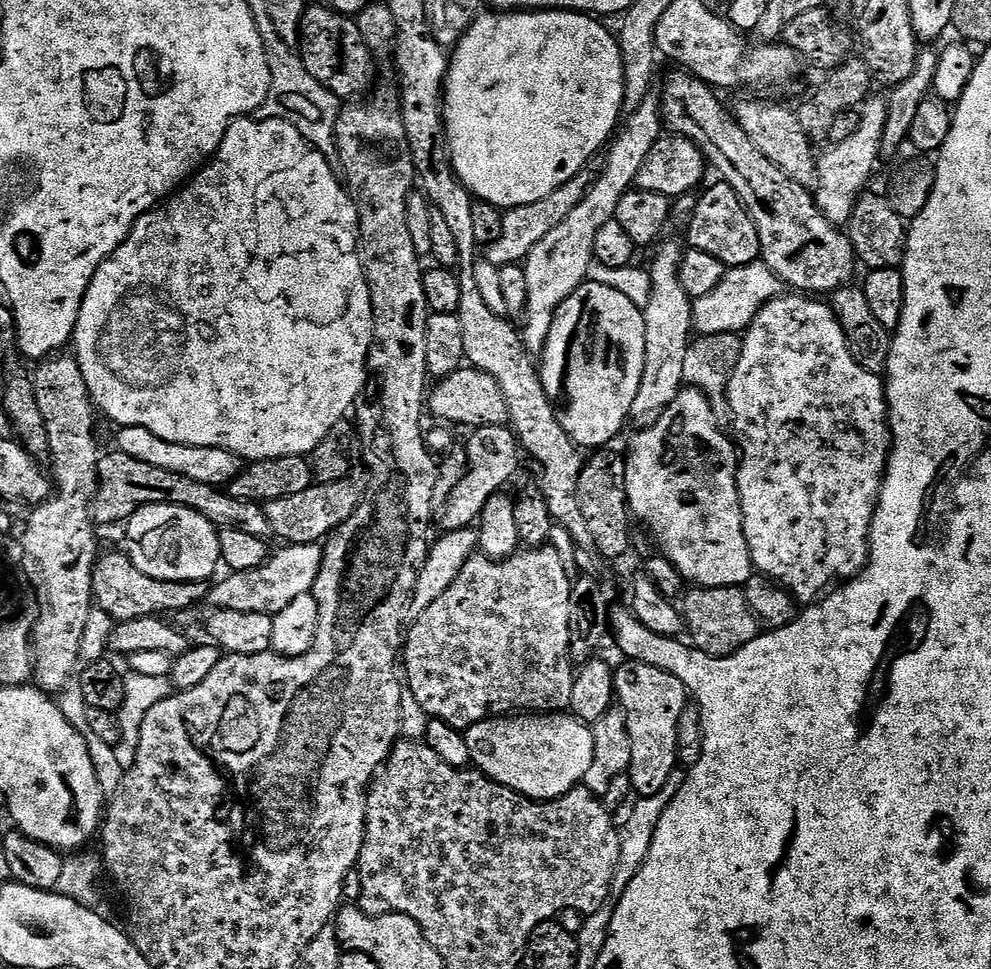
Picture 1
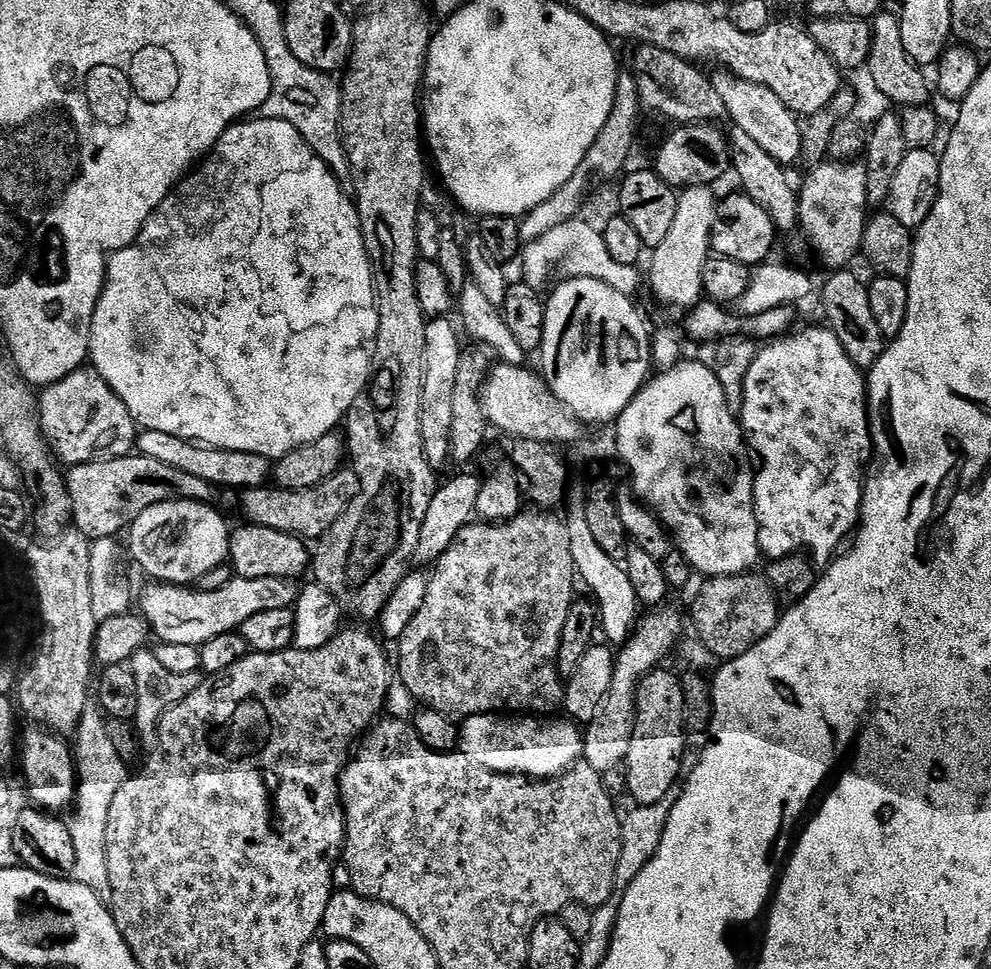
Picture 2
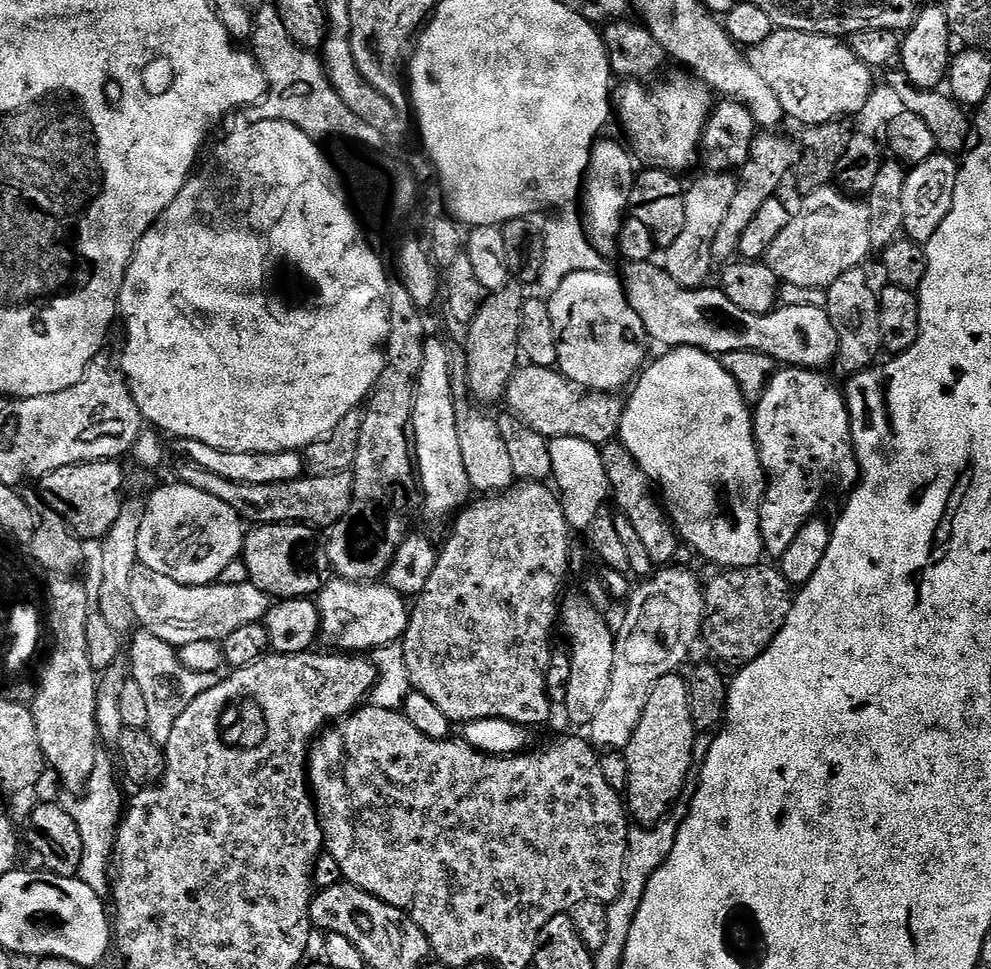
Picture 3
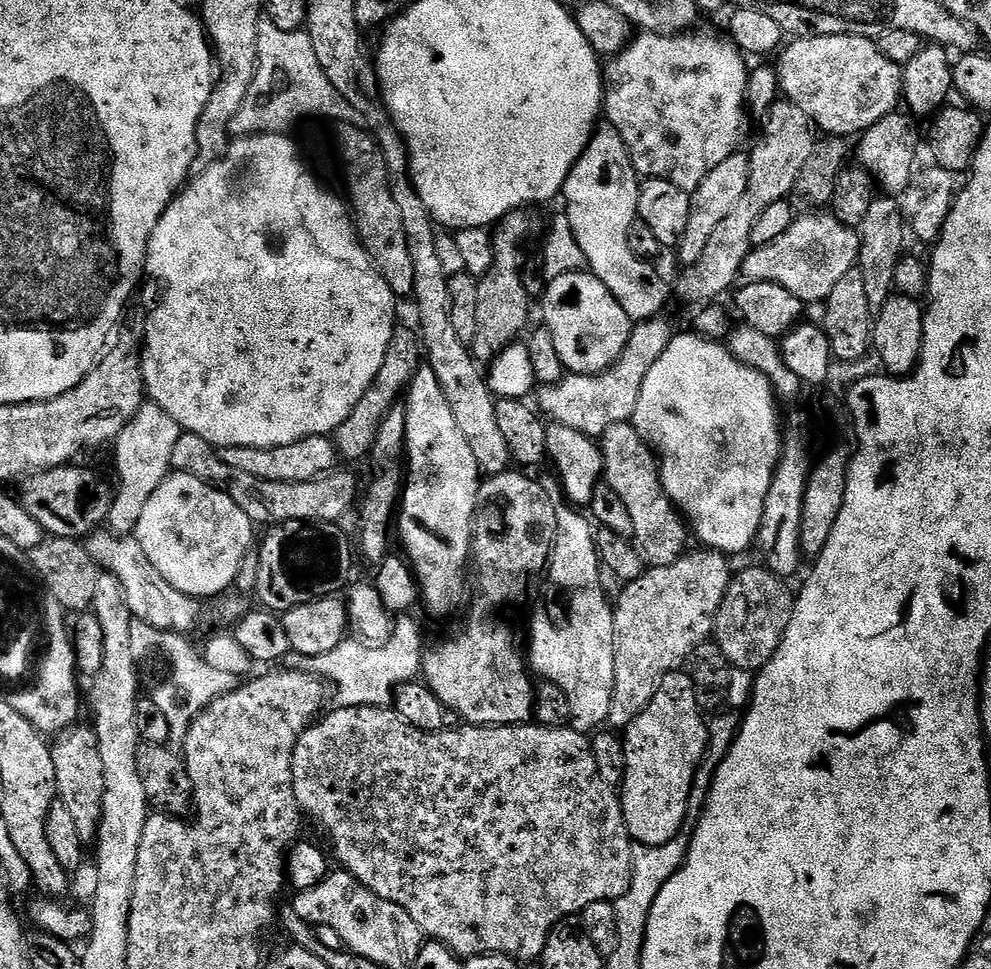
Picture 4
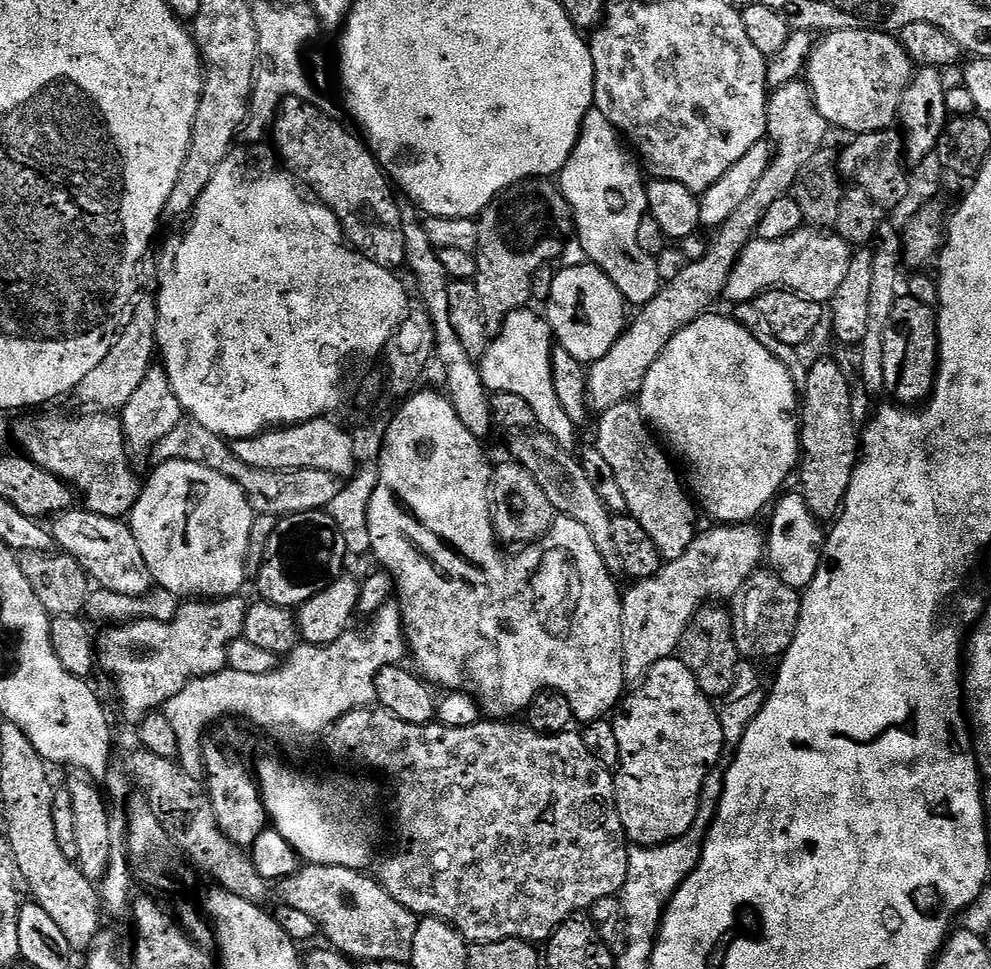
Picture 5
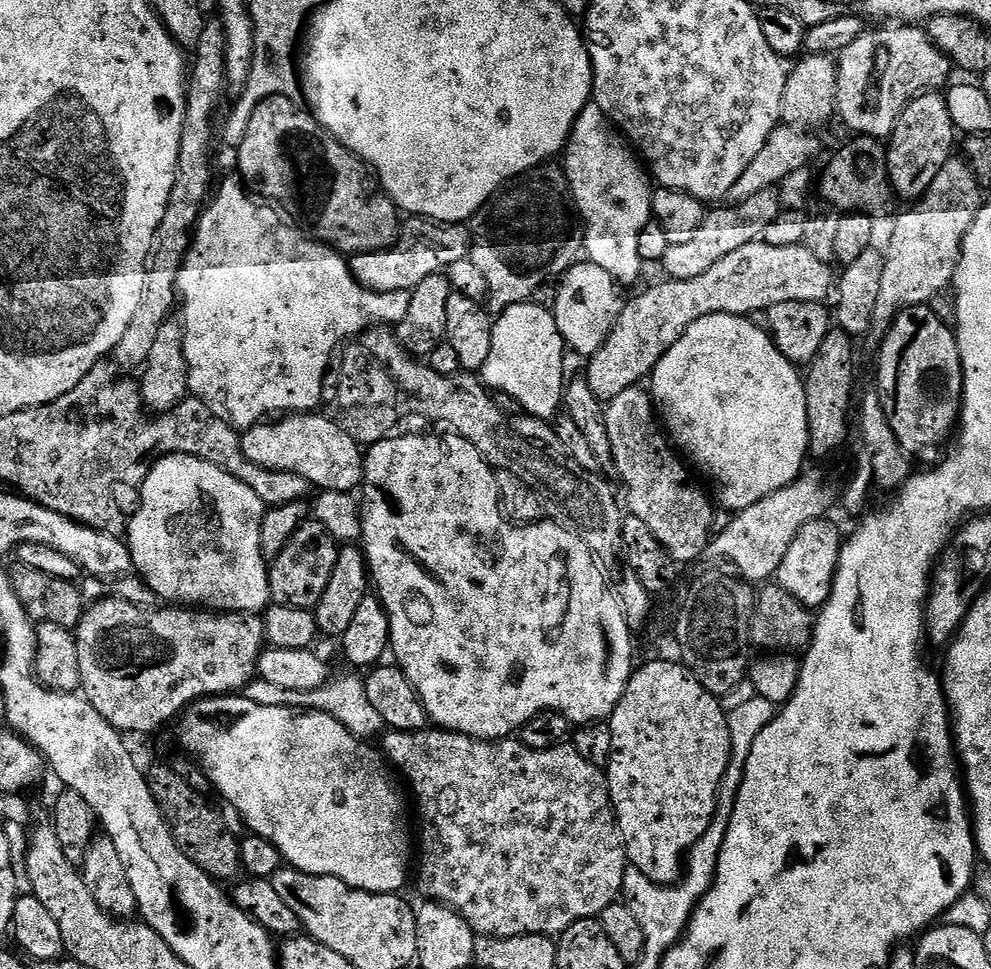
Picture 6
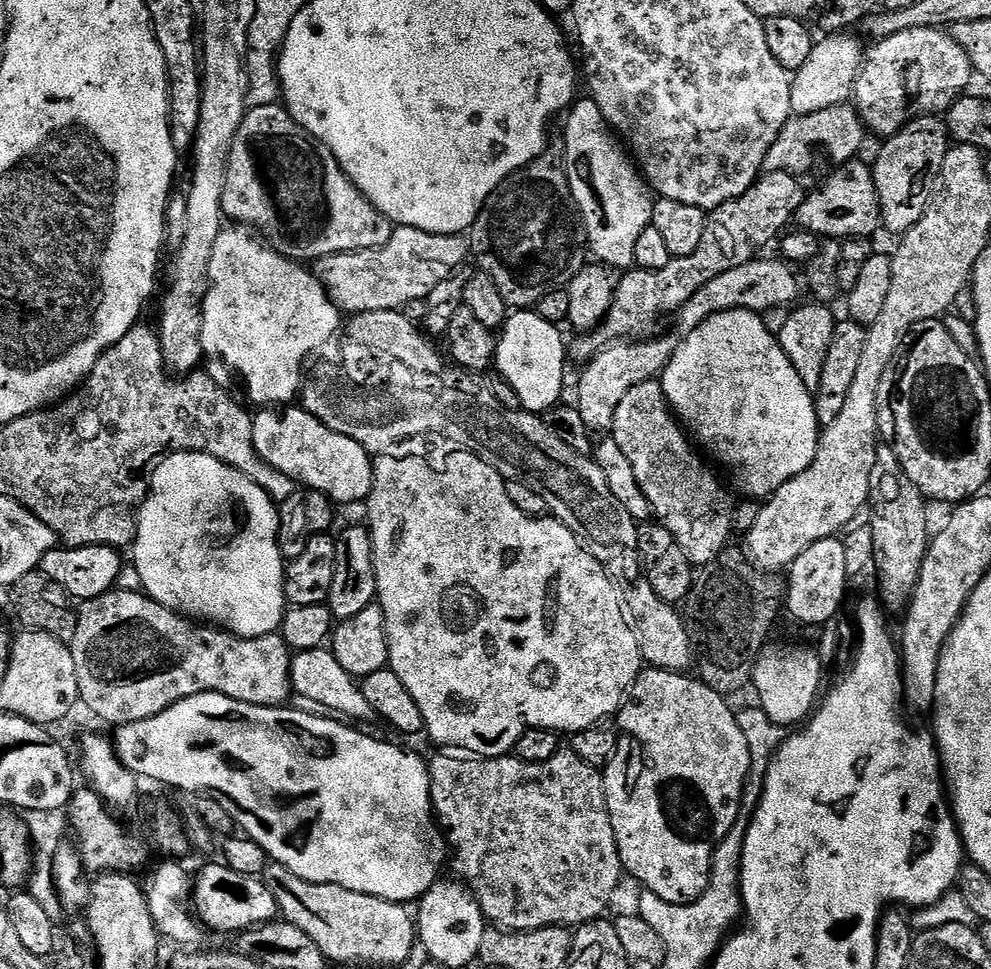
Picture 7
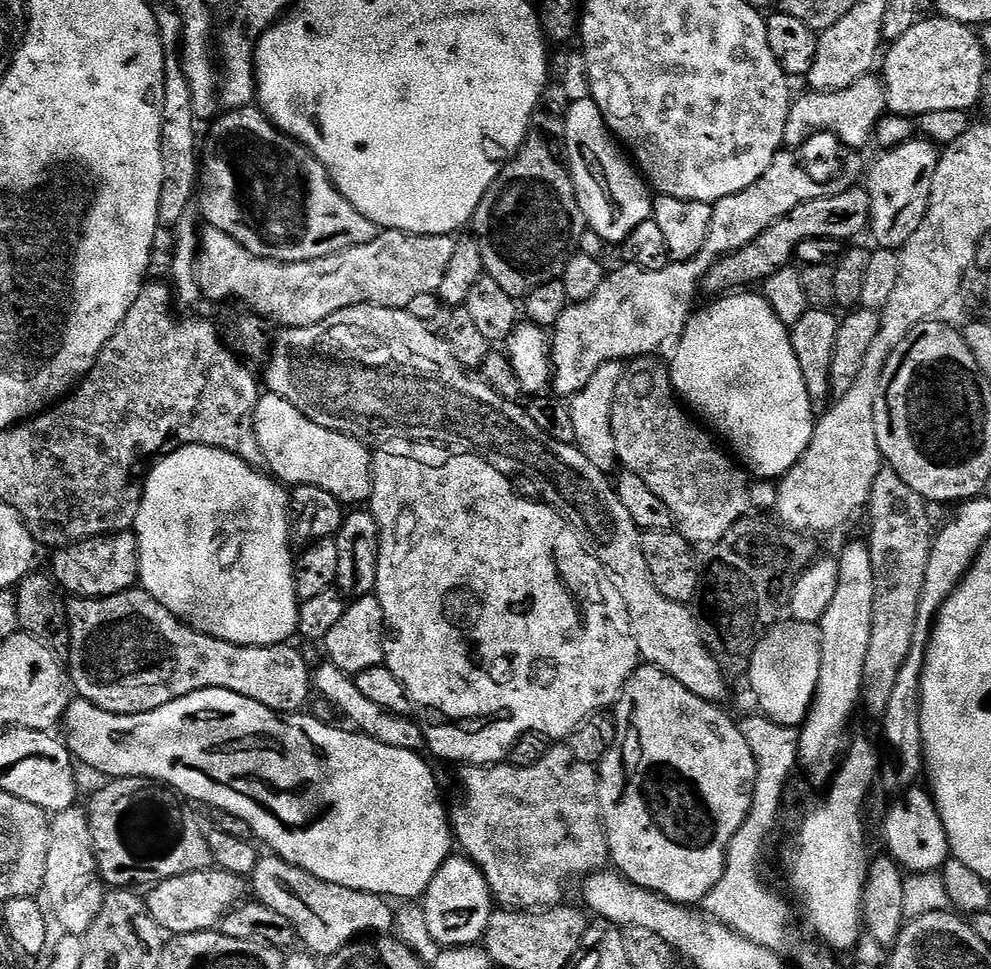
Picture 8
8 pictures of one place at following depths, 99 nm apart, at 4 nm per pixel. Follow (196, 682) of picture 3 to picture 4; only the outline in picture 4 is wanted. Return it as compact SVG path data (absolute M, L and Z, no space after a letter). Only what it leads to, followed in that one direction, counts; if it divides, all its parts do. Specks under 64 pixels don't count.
M133 619L130 624L130 647L137 662L144 662L150 651L161 649L170 662L168 676L150 694L150 698L162 711L166 718L169 737L182 740L192 725L193 718L201 713L218 697L232 692L240 685L240 678L229 674L226 670L215 669L205 662L203 655L191 642L187 635L176 632L161 632L157 627L150 626L144 620Z

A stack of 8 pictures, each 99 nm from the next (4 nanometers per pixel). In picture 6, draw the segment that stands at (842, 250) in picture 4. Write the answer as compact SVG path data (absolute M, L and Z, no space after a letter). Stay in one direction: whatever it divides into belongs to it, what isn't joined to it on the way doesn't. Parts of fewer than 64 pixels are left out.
M763 242L747 244L742 250L734 250L734 254L726 254L722 262L714 262L706 274L698 274L698 278L689 280L665 279L665 284L656 284L645 292L640 292L632 301L621 307L618 318L612 327L612 333L606 342L587 361L586 379L590 390L602 401L618 398L622 390L630 390L641 383L640 379L651 377L660 357L666 355L670 346L682 338L682 334L698 318L706 318L710 314L730 314L731 316L751 317L753 313L765 312L778 306L778 302L824 302L829 299L834 288L833 265L816 258L803 244L794 246L770 246Z

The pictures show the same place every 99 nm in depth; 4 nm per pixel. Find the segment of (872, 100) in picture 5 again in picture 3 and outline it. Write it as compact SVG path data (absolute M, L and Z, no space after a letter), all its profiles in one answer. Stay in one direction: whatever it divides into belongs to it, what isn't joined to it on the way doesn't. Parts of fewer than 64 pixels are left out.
M785 28L773 30L770 38L758 46L747 49L746 55L750 66L765 81L770 90L782 102L782 110L789 121L797 120L800 126L826 124L843 121L846 117L855 117L863 110L874 89L873 69L863 64L854 54L854 50L843 39L834 36L815 36L809 32L795 32Z

